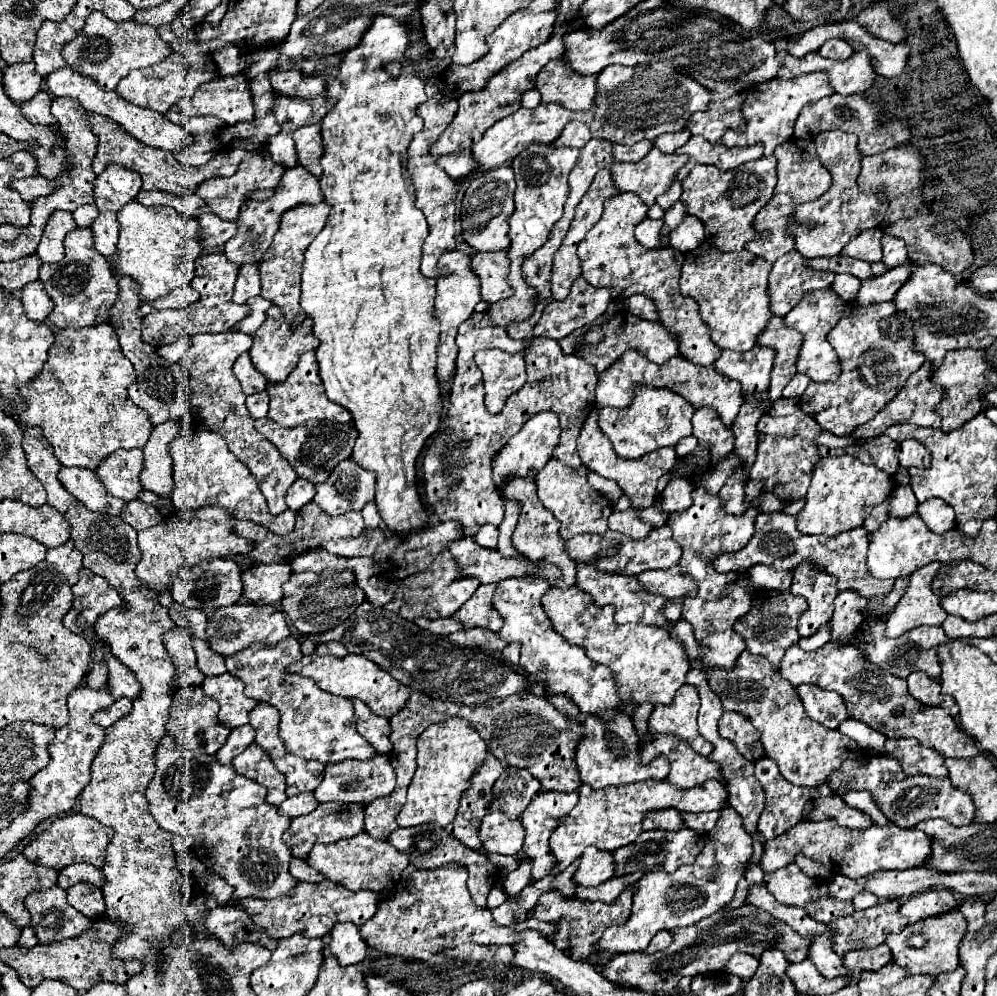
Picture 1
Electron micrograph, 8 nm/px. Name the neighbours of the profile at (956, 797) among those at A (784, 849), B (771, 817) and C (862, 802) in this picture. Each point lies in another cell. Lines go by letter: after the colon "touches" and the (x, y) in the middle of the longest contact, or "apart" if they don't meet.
A: touches (903, 826)
B: touches (829, 787)
C: touches (872, 798)

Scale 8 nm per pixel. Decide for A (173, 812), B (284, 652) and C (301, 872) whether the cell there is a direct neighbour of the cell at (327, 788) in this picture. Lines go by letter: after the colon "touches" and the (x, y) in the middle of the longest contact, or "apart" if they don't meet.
A: apart
B: touches (351, 759)
C: apart

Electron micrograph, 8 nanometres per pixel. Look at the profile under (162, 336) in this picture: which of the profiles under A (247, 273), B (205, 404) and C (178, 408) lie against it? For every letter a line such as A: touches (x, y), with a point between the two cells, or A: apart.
A: touches (237, 302)
B: touches (211, 333)
C: touches (142, 337)

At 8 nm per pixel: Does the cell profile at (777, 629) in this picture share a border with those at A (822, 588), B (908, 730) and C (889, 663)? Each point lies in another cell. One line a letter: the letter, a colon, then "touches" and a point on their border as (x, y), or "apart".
A: touches (803, 610)
B: touches (784, 654)
C: apart

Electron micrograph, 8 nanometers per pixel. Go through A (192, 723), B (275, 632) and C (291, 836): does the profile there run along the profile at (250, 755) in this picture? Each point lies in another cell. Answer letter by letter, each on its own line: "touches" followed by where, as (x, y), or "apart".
A: apart
B: apart
C: apart

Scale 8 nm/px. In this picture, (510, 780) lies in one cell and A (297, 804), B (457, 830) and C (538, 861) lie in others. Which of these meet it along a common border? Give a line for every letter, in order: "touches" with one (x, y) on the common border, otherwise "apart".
A: apart
B: touches (492, 788)
C: touches (529, 802)

